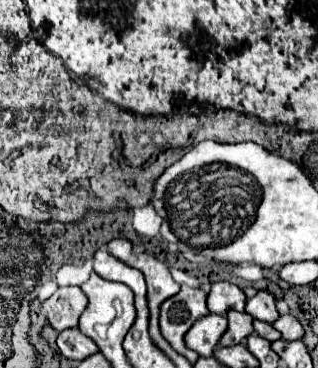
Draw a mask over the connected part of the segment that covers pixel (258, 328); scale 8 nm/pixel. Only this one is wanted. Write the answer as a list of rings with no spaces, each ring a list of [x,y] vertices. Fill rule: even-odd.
[[[254,321],[254,333],[268,339],[268,341],[278,341],[280,339],[280,333],[272,325],[262,323],[262,321]]]

